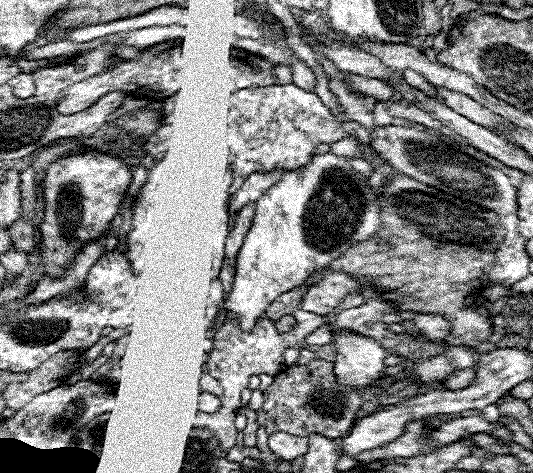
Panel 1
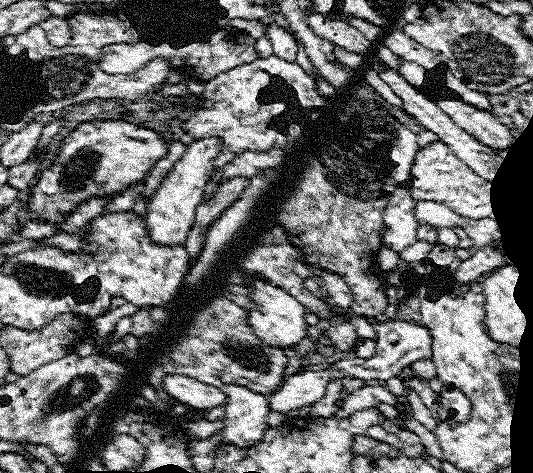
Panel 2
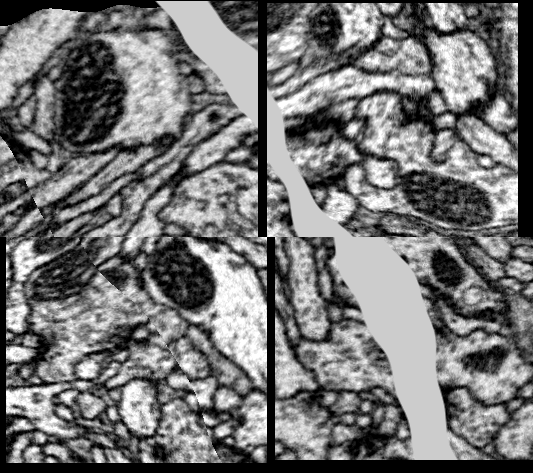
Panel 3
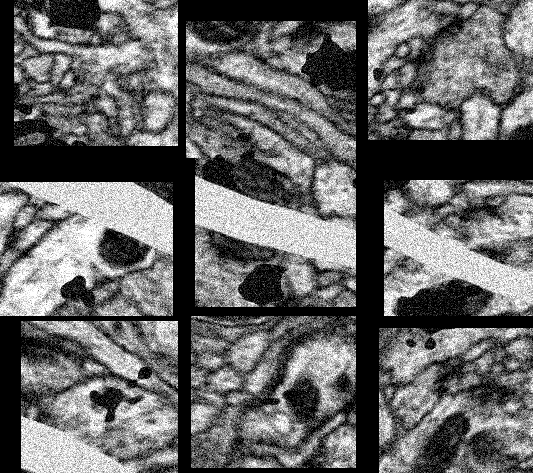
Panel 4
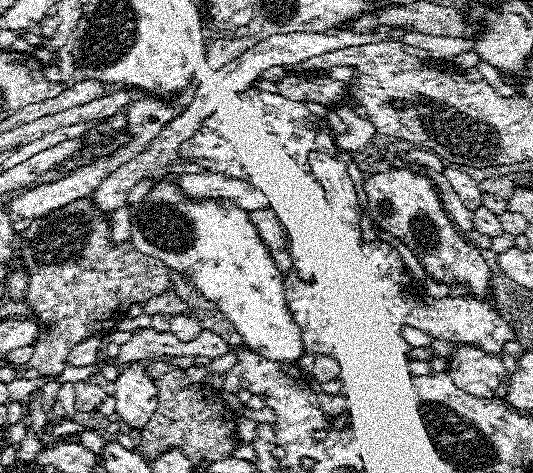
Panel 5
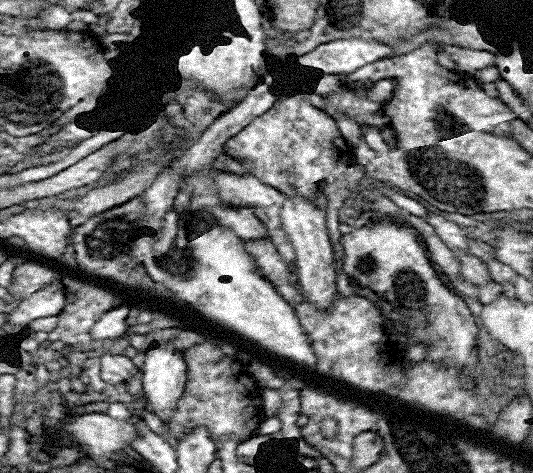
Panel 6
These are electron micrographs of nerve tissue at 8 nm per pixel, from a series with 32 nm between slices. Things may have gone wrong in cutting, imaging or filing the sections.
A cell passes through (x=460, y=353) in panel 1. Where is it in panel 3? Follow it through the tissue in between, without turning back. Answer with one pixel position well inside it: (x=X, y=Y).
(x=66, y=398)

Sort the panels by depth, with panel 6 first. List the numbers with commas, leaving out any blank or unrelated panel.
6, 5, 4, 3, 2, 1

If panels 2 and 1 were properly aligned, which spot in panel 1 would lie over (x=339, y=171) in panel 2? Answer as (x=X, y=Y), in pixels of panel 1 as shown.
(x=445, y=226)

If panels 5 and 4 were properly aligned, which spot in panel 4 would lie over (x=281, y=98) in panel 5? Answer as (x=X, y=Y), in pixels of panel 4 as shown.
(x=79, y=385)

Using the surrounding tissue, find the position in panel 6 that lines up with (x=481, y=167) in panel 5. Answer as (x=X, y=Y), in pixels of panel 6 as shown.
(x=469, y=214)

